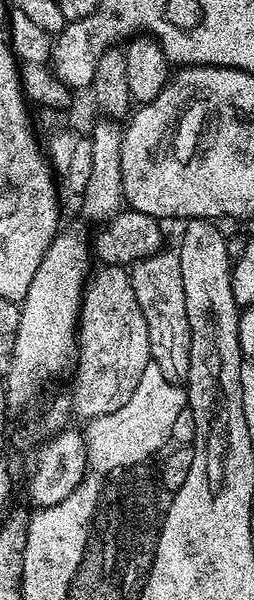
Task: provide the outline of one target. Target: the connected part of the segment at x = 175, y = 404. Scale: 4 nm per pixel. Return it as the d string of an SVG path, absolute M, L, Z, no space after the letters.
M150 362L139 378L139 386L135 386L131 398L127 398L119 410L88 421L89 429L84 429L83 435L89 450L89 464L97 468L109 468L114 464L120 470L128 470L134 464L146 463L153 452L153 432L161 432L166 442L172 441L171 426L175 426L175 417L186 406L186 389L169 382L163 370Z

